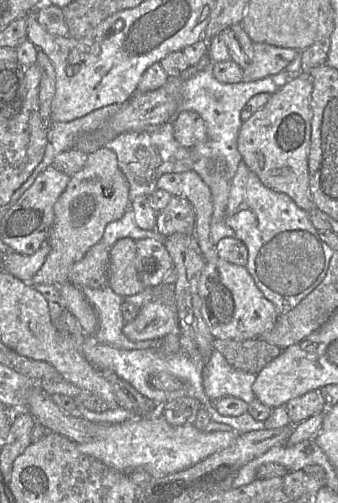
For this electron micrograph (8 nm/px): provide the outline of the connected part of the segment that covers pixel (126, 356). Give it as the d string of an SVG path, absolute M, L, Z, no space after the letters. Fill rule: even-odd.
M94 335L86 336L81 347L81 353L87 361L88 353L92 351L100 353L101 368L95 367L96 369L111 369L119 377L131 384L140 394L154 401L156 404L165 404L184 396L193 397L200 402L201 407L207 410L212 422L228 425L236 433L245 434L251 431L264 430L266 428L263 422L253 419L248 413L239 416L222 416L216 411L213 402L204 392L202 371L205 366L205 360L203 359L193 360L181 350L176 353L166 353L159 349L152 348L134 350L118 349L99 342ZM161 372L171 374L180 379L183 382L183 387L176 391L164 391L152 387L149 383L150 376Z

